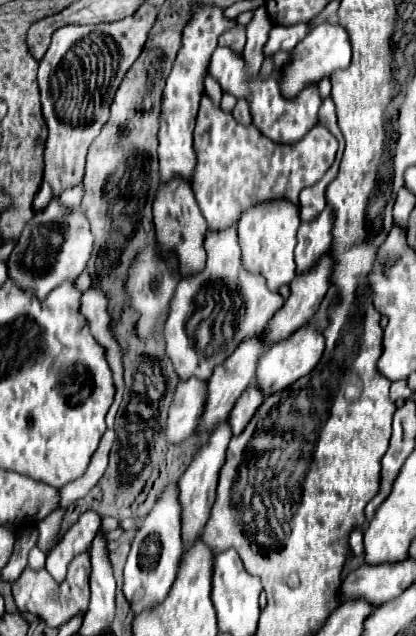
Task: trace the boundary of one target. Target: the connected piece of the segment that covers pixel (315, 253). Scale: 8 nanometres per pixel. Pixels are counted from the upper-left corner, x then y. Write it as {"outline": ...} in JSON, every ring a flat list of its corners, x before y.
{"outline":[[326,206,324,212,316,218,316,222,312,222,312,224,304,224,302,222,300,224,300,228,298,228,298,244,296,244,296,274,304,274,304,272,312,270,314,262,318,262,330,250,330,242,332,242,332,238,330,238,332,218,334,218,332,208]]}

